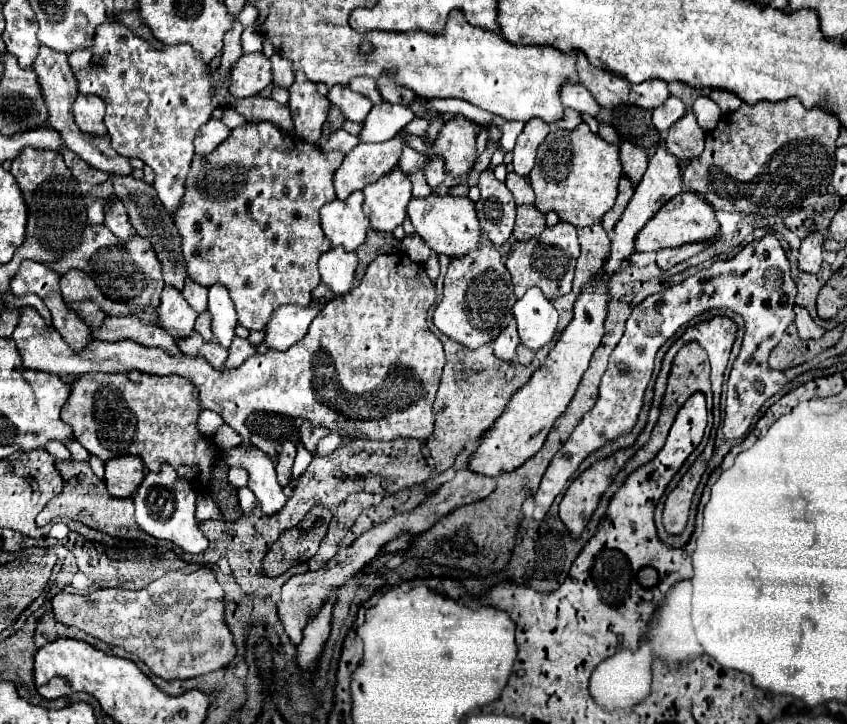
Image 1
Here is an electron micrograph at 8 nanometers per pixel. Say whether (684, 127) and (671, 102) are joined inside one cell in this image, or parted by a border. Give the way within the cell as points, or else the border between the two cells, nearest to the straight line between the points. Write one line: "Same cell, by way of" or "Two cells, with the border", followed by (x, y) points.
Two cells, with the border (663, 138), (666, 137), (669, 128), (679, 118), (684, 117), (685, 112), (689, 108)

